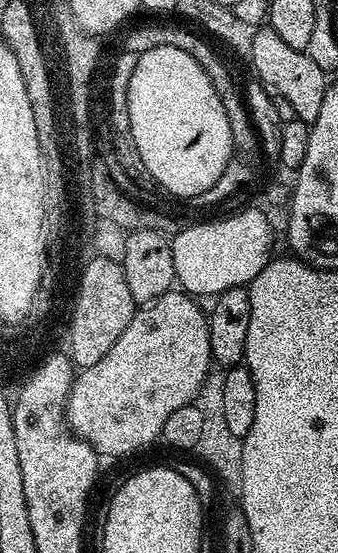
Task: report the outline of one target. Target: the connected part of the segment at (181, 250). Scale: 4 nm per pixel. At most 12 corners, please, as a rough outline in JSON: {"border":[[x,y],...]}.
{"border":[[259,209],[184,226],[176,282],[193,297],[249,285],[270,264]]}

